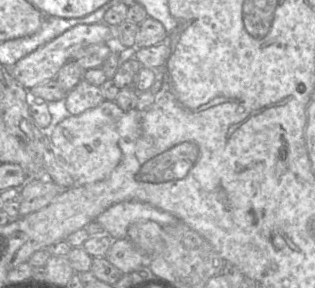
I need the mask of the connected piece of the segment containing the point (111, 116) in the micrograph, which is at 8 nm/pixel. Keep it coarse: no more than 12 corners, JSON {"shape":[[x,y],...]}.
{"shape":[[114,101],[46,132],[76,186],[107,178],[141,113]]}

